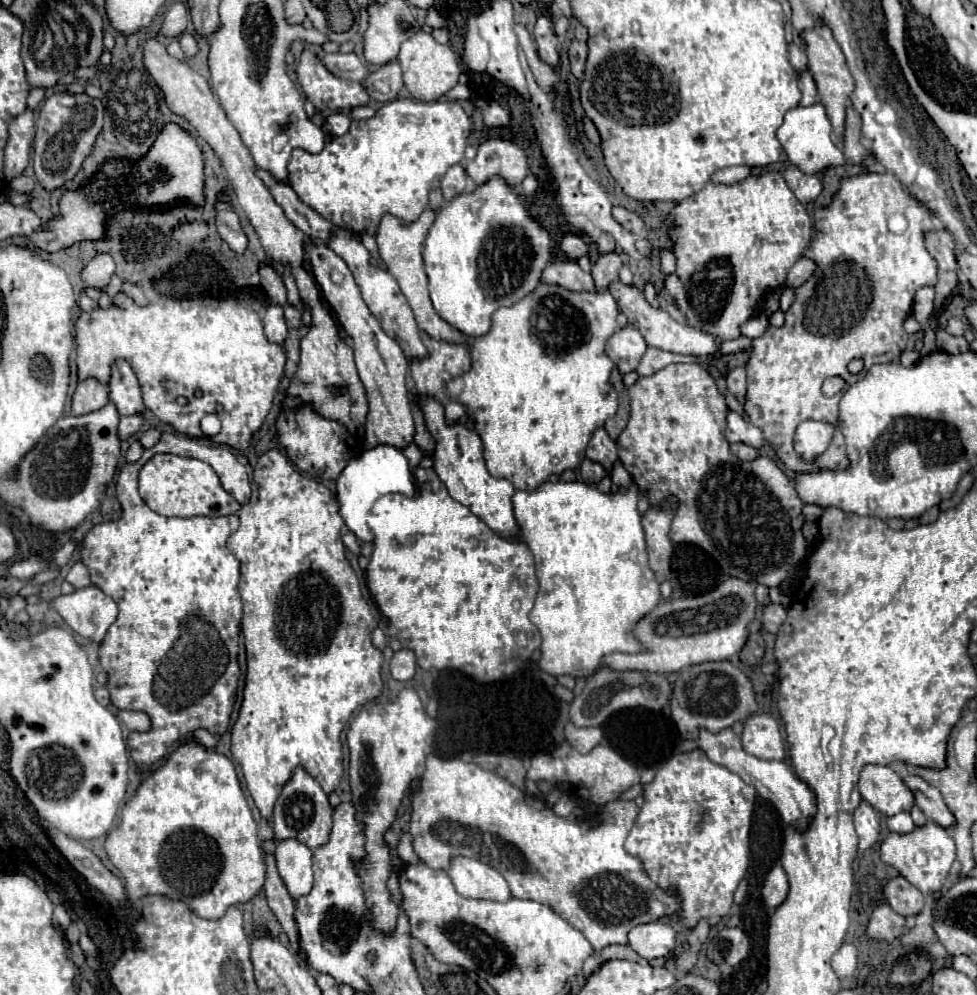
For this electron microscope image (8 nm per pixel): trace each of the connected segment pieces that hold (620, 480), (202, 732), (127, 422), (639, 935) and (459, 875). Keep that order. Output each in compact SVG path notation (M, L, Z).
M615 461L613 469L611 469L611 481L619 487L629 487L631 485L631 475L625 471L621 461Z
M195 729L195 731L193 731L193 737L195 737L201 745L205 745L205 747L209 747L209 749L213 749L213 747L217 745L217 737L215 737L213 733L209 733L207 729Z
M127 415L127 417L121 417L119 429L117 429L119 439L121 441L129 439L131 435L135 435L141 429L141 425L143 425L143 415Z
M645 923L629 931L629 945L645 959L665 957L675 949L675 931L667 923Z
M455 857L447 871L459 895L467 899L493 899L509 901L509 885L499 871L469 857Z

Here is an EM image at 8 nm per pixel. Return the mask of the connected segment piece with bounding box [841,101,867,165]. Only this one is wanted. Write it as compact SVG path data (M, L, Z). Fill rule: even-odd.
M847 101L847 119L845 119L845 131L841 137L841 149L845 157L855 165L859 165L859 161L863 161L863 157L867 155L867 149L861 145L859 139L861 139L861 117L853 109L851 101Z

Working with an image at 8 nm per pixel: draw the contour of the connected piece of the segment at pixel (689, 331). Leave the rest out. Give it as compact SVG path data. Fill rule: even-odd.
M617 281L615 285L611 285L609 291L611 291L613 297L617 299L617 303L619 303L621 311L627 315L629 323L643 333L647 345L653 345L653 347L659 347L659 349L671 351L671 353L681 353L681 355L699 355L699 357L721 357L721 355L723 355L723 353L721 353L721 341L719 341L719 339L715 339L713 335L699 333L697 329L693 329L693 327L689 327L689 325L685 325L685 323L675 321L669 313L651 307L651 305L647 303L643 291L639 291L637 287L633 287L633 285L623 285L623 283Z

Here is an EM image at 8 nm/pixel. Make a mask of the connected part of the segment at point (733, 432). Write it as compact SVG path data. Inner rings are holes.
M729 411L727 413L727 429L723 431L723 437L729 443L747 443L755 449L759 449L765 441L763 441L763 433L759 427L751 425L747 419L743 419L737 411Z

